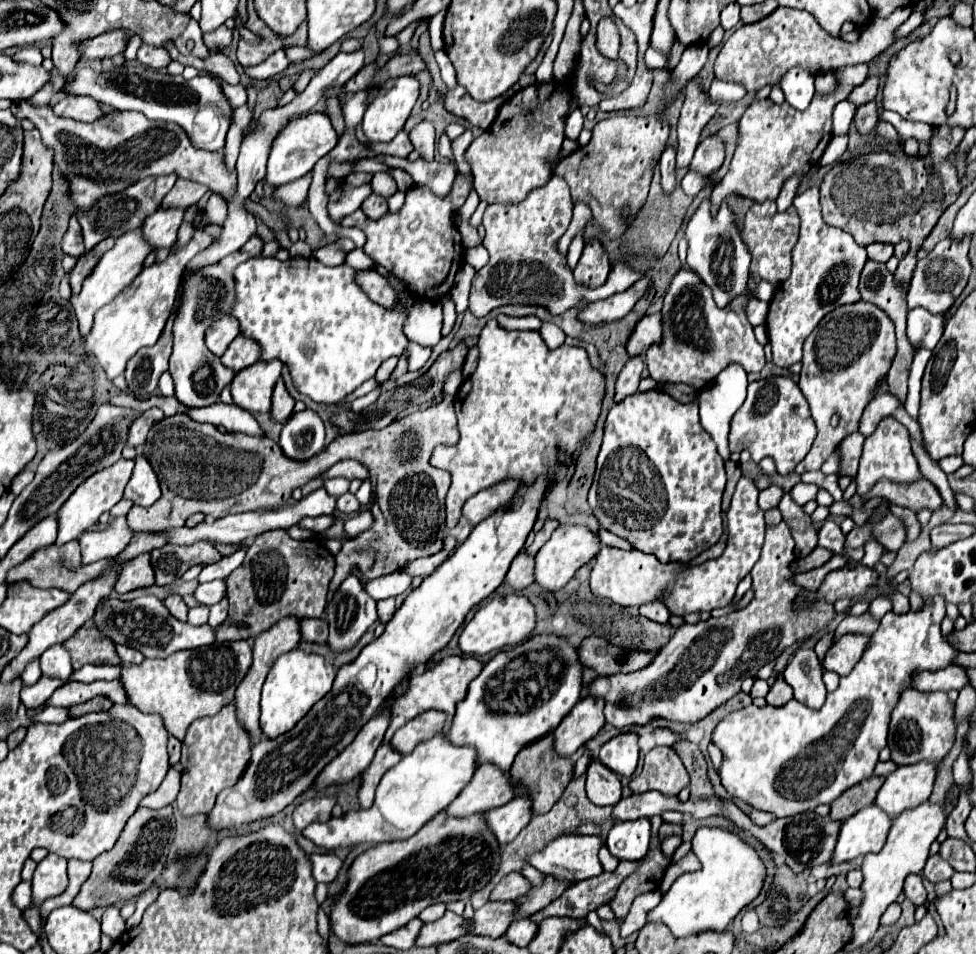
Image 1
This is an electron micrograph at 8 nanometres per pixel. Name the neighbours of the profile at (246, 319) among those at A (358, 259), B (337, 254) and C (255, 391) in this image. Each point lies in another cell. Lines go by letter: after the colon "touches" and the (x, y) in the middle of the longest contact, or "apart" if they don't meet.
A: touches (349, 266)
B: touches (323, 263)
C: touches (273, 359)

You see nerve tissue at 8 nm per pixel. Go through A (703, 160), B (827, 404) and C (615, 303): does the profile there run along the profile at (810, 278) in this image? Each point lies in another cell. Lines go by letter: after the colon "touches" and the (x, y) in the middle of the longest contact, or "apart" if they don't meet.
A: apart
B: touches (818, 323)
C: apart

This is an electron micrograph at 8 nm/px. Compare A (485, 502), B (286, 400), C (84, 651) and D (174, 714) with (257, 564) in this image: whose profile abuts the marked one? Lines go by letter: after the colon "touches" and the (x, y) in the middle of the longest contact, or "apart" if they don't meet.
A: apart
B: apart
C: apart
D: touches (230, 640)

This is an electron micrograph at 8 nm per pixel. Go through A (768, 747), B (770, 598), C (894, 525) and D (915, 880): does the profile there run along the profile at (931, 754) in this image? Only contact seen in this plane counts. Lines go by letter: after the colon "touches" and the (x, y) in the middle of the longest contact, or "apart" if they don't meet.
A: touches (892, 712)
B: apart
C: apart
D: apart

